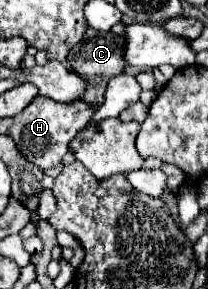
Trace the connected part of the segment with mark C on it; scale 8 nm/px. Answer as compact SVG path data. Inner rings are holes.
M88 28L86 38L70 50L70 62L74 66L74 72L88 80L88 90L84 92L82 100L100 108L108 80L116 74L122 74L124 68L128 66L124 62L124 36L114 34L114 32L98 32L98 30Z

